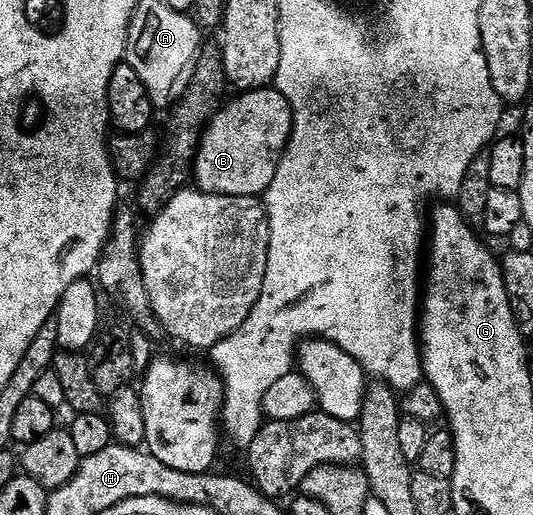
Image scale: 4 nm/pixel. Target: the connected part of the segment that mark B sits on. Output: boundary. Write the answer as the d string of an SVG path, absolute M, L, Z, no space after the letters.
M265 89L263 91L245 91L231 103L225 102L221 106L220 112L209 121L207 127L204 128L200 136L200 148L196 150L196 162L194 164L194 183L201 191L205 191L207 195L254 195L263 196L268 190L270 181L274 181L274 173L278 173L278 165L280 164L280 156L283 155L288 148L288 138L292 135L292 110L286 101L286 97L282 92L275 89Z

